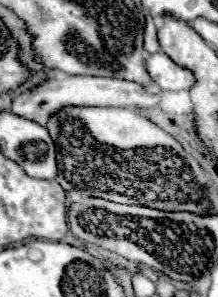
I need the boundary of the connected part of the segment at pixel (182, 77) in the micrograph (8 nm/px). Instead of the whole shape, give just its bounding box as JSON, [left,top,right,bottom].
[147,52,195,90]

